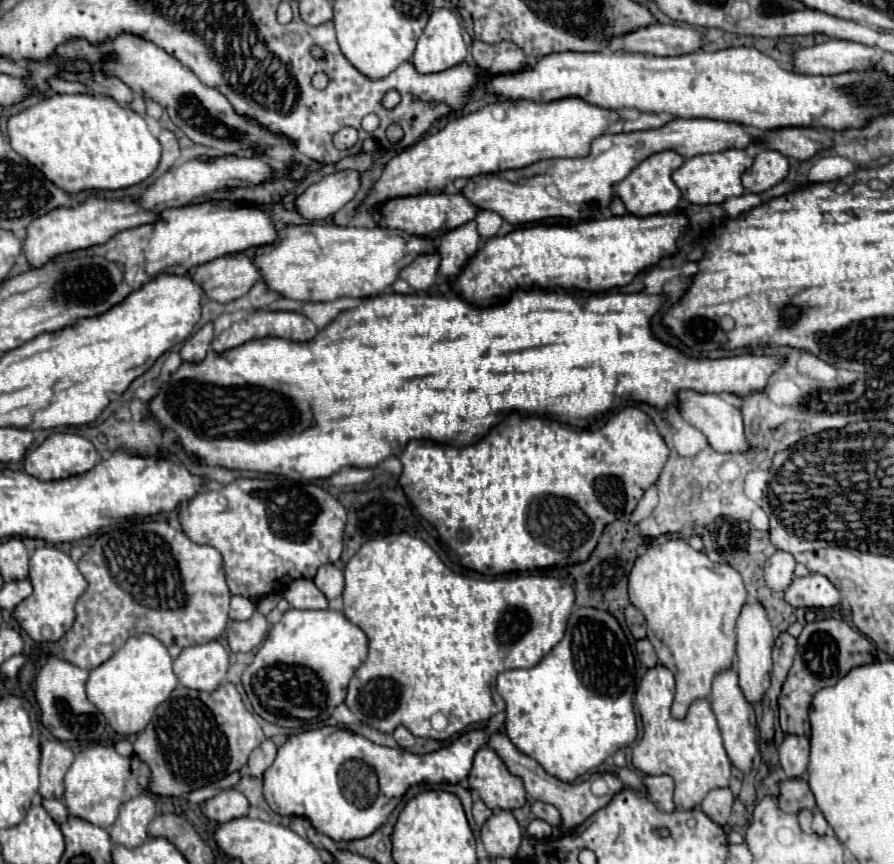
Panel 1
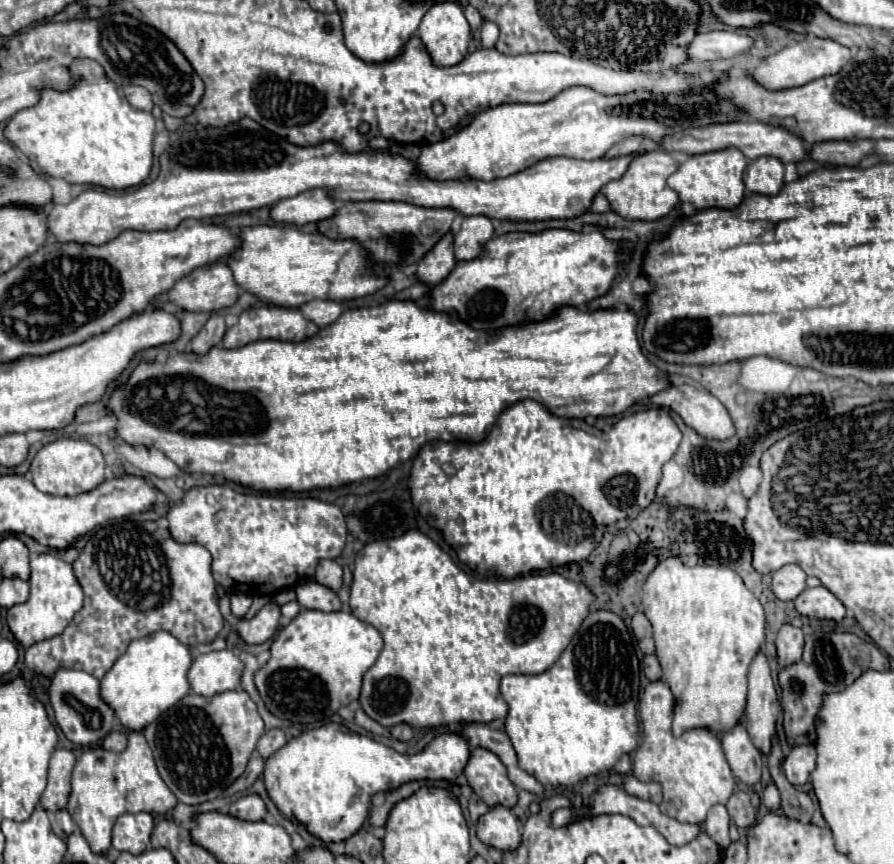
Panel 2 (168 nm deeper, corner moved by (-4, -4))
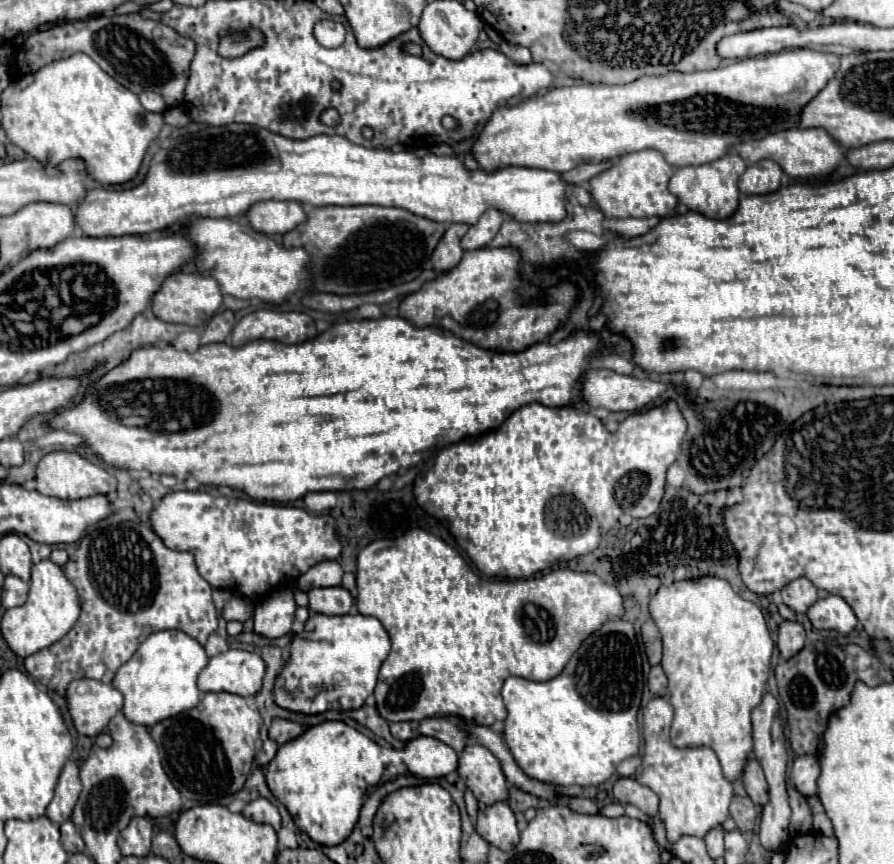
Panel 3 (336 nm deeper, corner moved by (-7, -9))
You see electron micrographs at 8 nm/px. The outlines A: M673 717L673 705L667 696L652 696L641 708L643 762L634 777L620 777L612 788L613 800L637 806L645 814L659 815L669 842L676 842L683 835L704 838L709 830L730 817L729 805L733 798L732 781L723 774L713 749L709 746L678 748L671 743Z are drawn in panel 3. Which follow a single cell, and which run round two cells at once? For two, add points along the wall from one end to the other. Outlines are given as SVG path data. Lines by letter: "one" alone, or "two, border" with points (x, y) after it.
A: two, border (634, 776), (658, 797), (658, 814)

